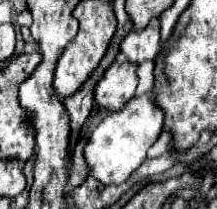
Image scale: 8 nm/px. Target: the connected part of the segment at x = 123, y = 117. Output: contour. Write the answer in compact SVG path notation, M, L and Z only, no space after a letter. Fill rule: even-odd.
M151 93L133 97L123 109L107 115L85 141L83 157L89 167L89 175L103 185L119 185L127 181L127 177L145 161L145 153L159 137L161 127L163 115L161 109L153 103Z

